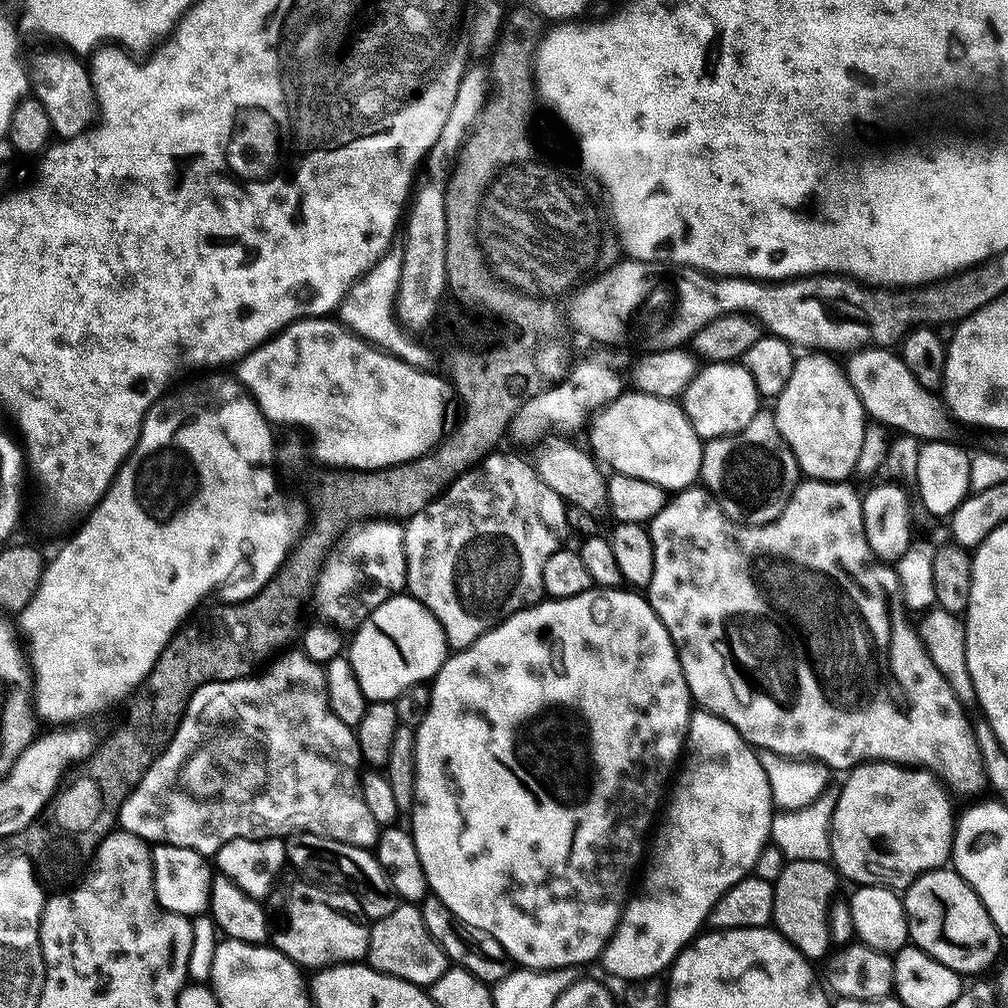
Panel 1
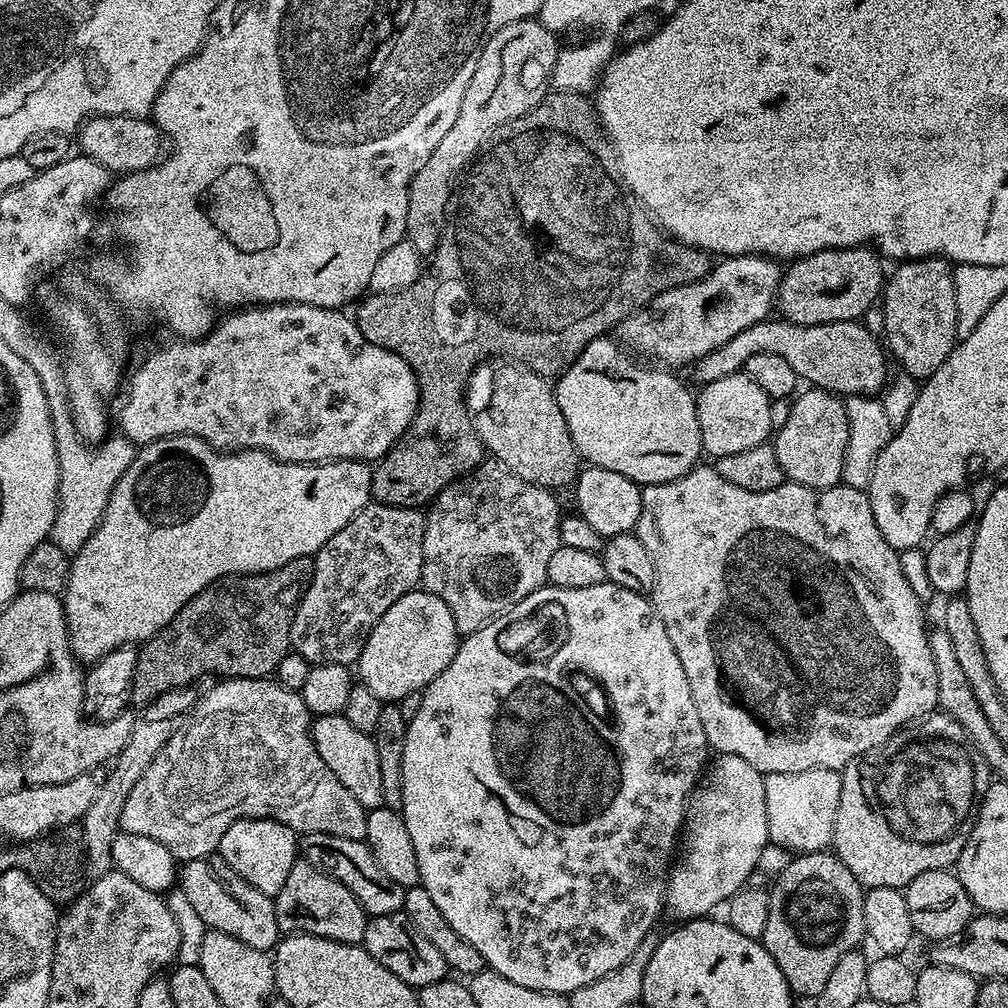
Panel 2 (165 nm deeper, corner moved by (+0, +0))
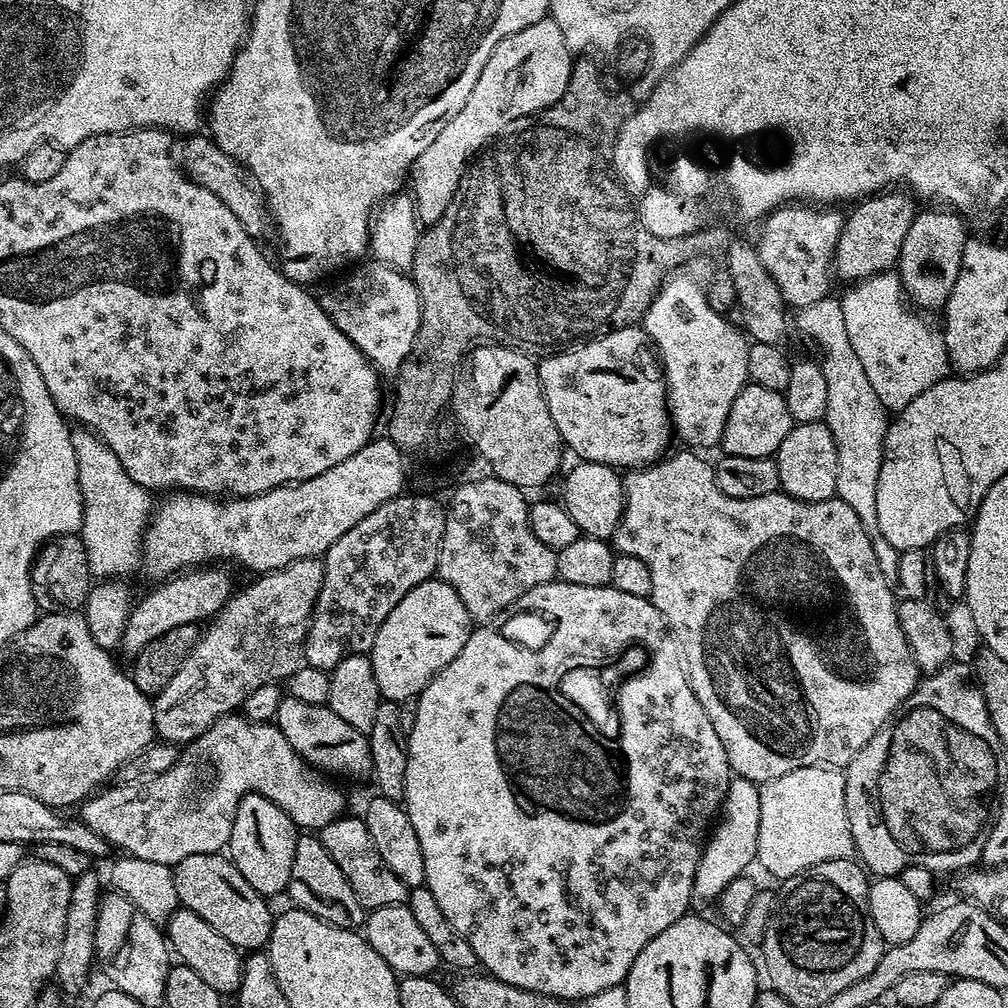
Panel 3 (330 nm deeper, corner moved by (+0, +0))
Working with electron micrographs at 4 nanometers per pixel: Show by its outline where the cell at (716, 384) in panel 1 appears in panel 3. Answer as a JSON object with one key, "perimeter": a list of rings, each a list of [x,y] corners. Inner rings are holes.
{"perimeter":[[[749,382],[744,385],[738,398],[734,398],[734,406],[730,406],[719,447],[725,456],[772,458],[775,457],[778,446],[782,446],[782,438],[790,434],[793,423],[783,392],[766,390],[766,386]]]}

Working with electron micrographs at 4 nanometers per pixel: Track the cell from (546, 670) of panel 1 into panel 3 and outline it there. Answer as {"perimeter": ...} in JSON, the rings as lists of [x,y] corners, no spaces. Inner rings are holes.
{"perimeter":[[[553,582],[534,586],[518,602],[514,602],[506,610],[502,610],[494,619],[473,627],[472,633],[468,635],[466,646],[442,671],[428,683],[416,700],[416,717],[414,726],[408,733],[408,761],[406,762],[406,790],[402,801],[404,809],[408,811],[410,823],[414,831],[418,833],[418,843],[422,845],[422,862],[426,862],[426,874],[424,884],[434,894],[434,902],[442,909],[442,914],[450,921],[450,926],[470,942],[470,950],[474,950],[477,965],[487,975],[495,976],[496,979],[506,982],[510,986],[518,986],[522,990],[530,990],[538,994],[553,996],[559,1000],[575,1002],[583,1001],[585,998],[598,994],[600,991],[609,990],[611,987],[623,985],[624,979],[630,974],[630,966],[634,966],[634,958],[646,950],[646,942],[658,938],[666,926],[674,926],[678,918],[689,915],[688,904],[693,903],[692,891],[694,890],[694,874],[698,870],[698,862],[704,853],[705,843],[710,835],[710,829],[717,819],[720,807],[724,804],[726,790],[734,779],[734,773],[730,762],[726,758],[726,746],[722,746],[722,738],[714,731],[714,722],[710,718],[702,702],[694,694],[694,690],[688,681],[688,665],[684,662],[684,651],[680,643],[676,641],[668,624],[662,618],[662,614],[652,604],[651,599],[646,596],[635,596],[634,594],[622,594],[622,590],[613,588],[599,588],[598,586],[574,586],[563,582]],[[640,660],[648,660],[640,668]],[[484,967],[484,968],[483,968]]]}

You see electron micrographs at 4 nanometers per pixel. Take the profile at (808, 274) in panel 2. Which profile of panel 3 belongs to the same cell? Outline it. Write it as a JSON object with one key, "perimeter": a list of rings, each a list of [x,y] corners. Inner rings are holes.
{"perimeter":[[[885,190],[859,201],[853,207],[856,209],[847,213],[832,259],[835,279],[859,282],[883,272],[893,271],[899,265],[902,242],[906,239],[910,222],[914,222],[918,211],[918,204],[915,203],[917,201],[904,190]]]}

